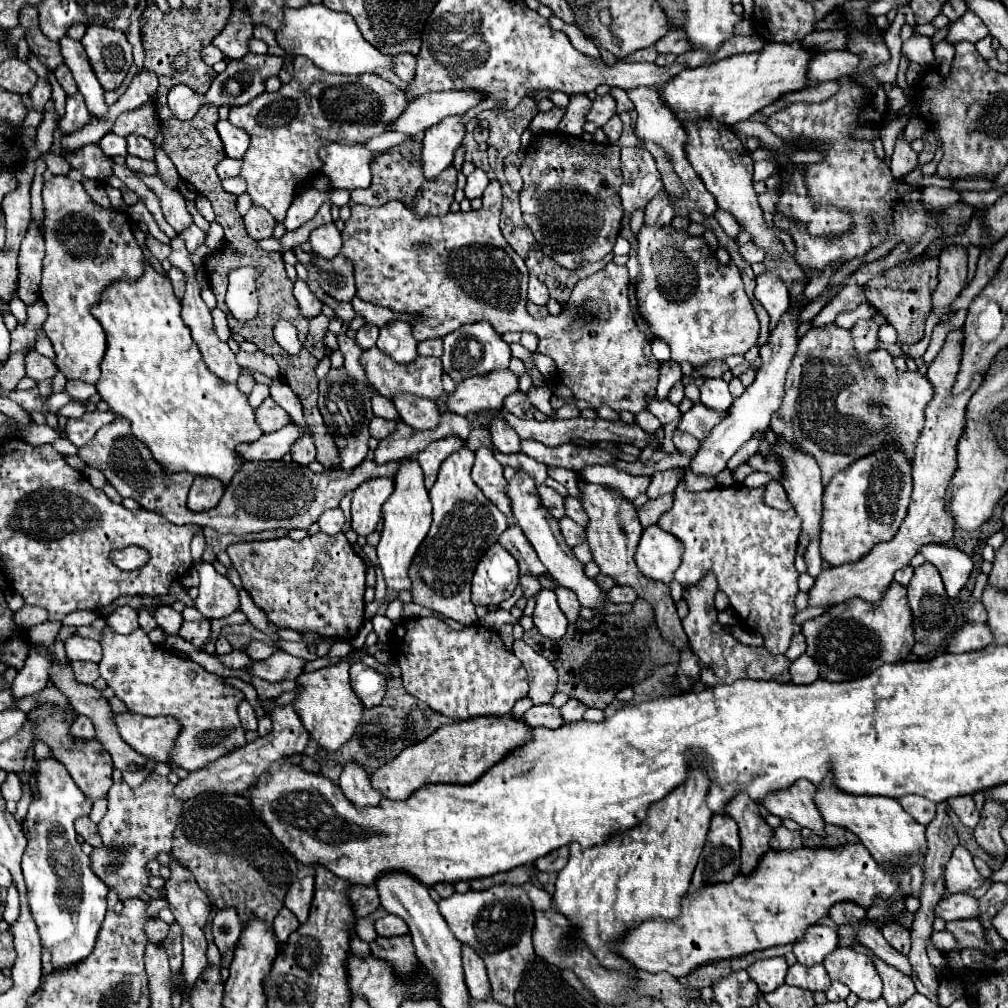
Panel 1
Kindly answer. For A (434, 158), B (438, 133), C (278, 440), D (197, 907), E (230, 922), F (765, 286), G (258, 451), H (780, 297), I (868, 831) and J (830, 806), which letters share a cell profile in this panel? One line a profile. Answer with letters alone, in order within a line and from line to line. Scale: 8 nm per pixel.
A B
C G
D
E
F H
I J

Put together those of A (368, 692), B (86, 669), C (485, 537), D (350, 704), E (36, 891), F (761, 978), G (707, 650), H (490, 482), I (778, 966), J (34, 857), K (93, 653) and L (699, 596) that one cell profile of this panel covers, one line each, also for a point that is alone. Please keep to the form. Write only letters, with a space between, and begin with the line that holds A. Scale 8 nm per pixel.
A
B
C
D
E J
F I
G L
H
K

